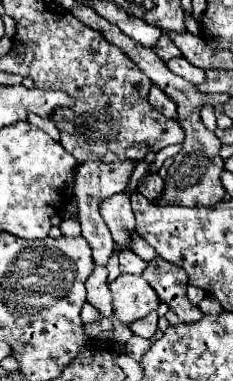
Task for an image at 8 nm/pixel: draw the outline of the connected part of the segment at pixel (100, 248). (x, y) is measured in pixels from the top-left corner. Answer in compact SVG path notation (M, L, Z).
M121 161L121 165L109 165L109 163L81 163L77 169L73 195L79 203L79 221L81 221L81 235L85 237L92 250L92 257L97 265L106 266L111 253L113 253L113 239L109 237L109 229L99 213L99 203L113 193L123 191L129 187L131 173L135 169L135 161Z

